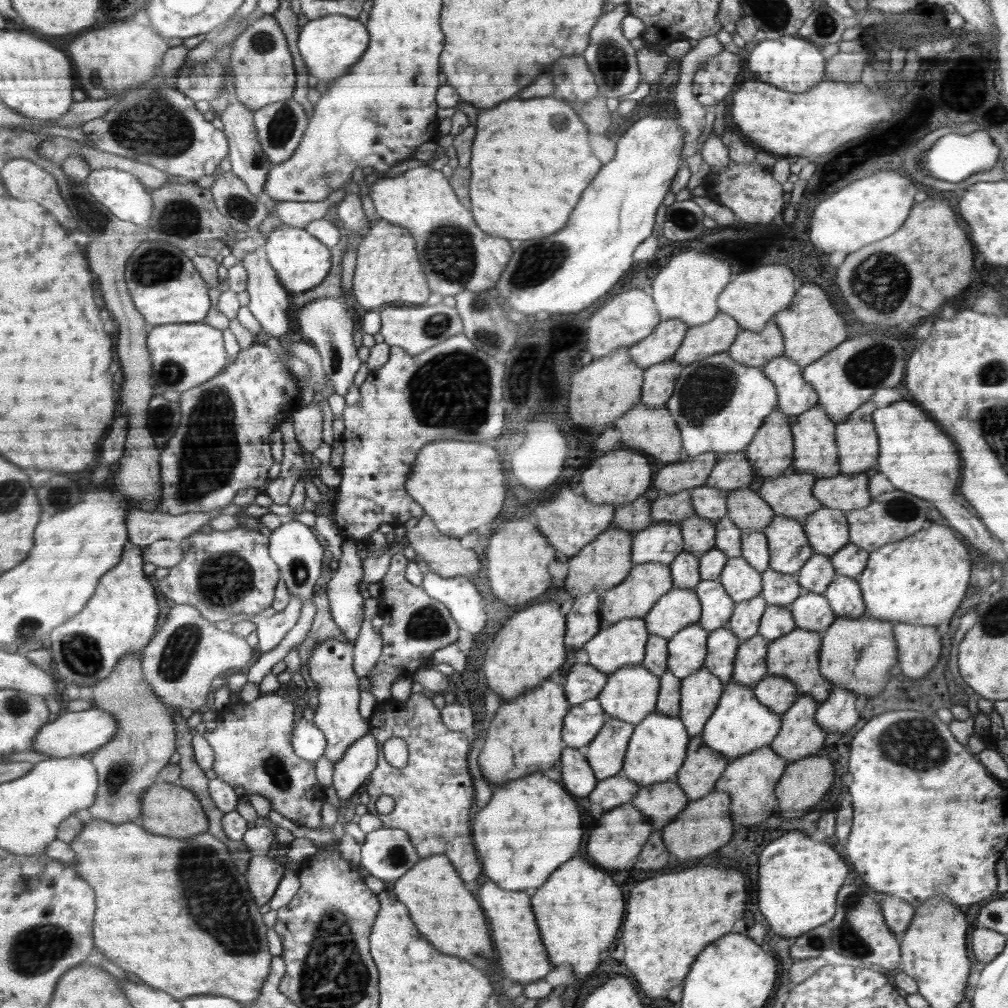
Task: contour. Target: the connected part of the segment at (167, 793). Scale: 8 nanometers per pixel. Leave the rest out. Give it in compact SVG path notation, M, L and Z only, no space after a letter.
M158 784L148 788L142 799L142 815L131 820L143 826L148 832L167 837L190 838L195 834L208 831L210 821L206 810L194 793L177 784Z

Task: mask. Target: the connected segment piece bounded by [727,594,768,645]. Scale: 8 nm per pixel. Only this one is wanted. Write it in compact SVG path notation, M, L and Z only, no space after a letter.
M762 594L735 605L734 614L727 626L738 637L739 645L758 633L767 606L767 600L764 600Z

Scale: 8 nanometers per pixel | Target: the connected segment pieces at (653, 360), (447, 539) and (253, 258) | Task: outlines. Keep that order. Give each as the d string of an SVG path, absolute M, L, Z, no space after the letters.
M662 320L651 335L627 349L631 359L645 371L655 364L673 359L689 330L690 326L682 320Z
M428 516L420 517L406 536L409 550L418 555L421 564L444 578L466 577L480 568L473 549L464 548L458 537L442 534Z
M259 250L247 253L241 259L241 265L247 270L246 290L250 295L250 302L247 305L248 310L258 320L264 334L277 338L286 334L286 330L288 330L286 310L288 310L291 302L288 302L288 294L284 290L284 284L281 283L279 278L276 278L275 268L272 268L264 252Z

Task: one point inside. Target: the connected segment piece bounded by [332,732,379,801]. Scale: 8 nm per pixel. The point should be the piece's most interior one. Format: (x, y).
(360, 760)

